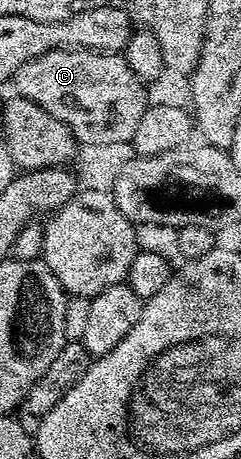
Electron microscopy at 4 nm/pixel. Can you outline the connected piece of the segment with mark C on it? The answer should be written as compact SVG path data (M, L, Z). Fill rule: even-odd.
M51 48L19 68L17 80L23 88L20 90L36 99L64 101L80 109L87 116L88 123L95 125L93 127L135 126L149 103L149 96L143 90L144 79L135 73L126 56L122 52L98 53L95 49L61 48Z

